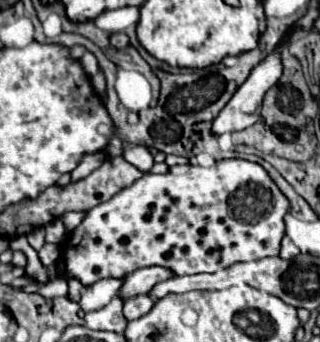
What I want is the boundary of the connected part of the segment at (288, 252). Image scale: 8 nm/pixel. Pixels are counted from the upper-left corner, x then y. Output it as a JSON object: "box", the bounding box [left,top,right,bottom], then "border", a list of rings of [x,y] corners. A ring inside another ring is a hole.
{"box":[279,235,299,261],"border":[[[285,235],[283,237],[283,243],[281,243],[281,249],[279,249],[279,257],[281,259],[285,259],[285,261],[289,261],[289,259],[293,259],[293,257],[297,257],[299,255],[299,249],[293,245],[293,241]]]}

